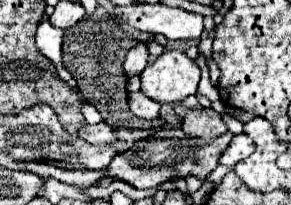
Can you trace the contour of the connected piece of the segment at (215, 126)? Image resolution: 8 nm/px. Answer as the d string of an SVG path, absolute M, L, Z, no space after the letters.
M190 109L182 119L182 131L190 137L212 139L226 133L226 123L214 109Z

